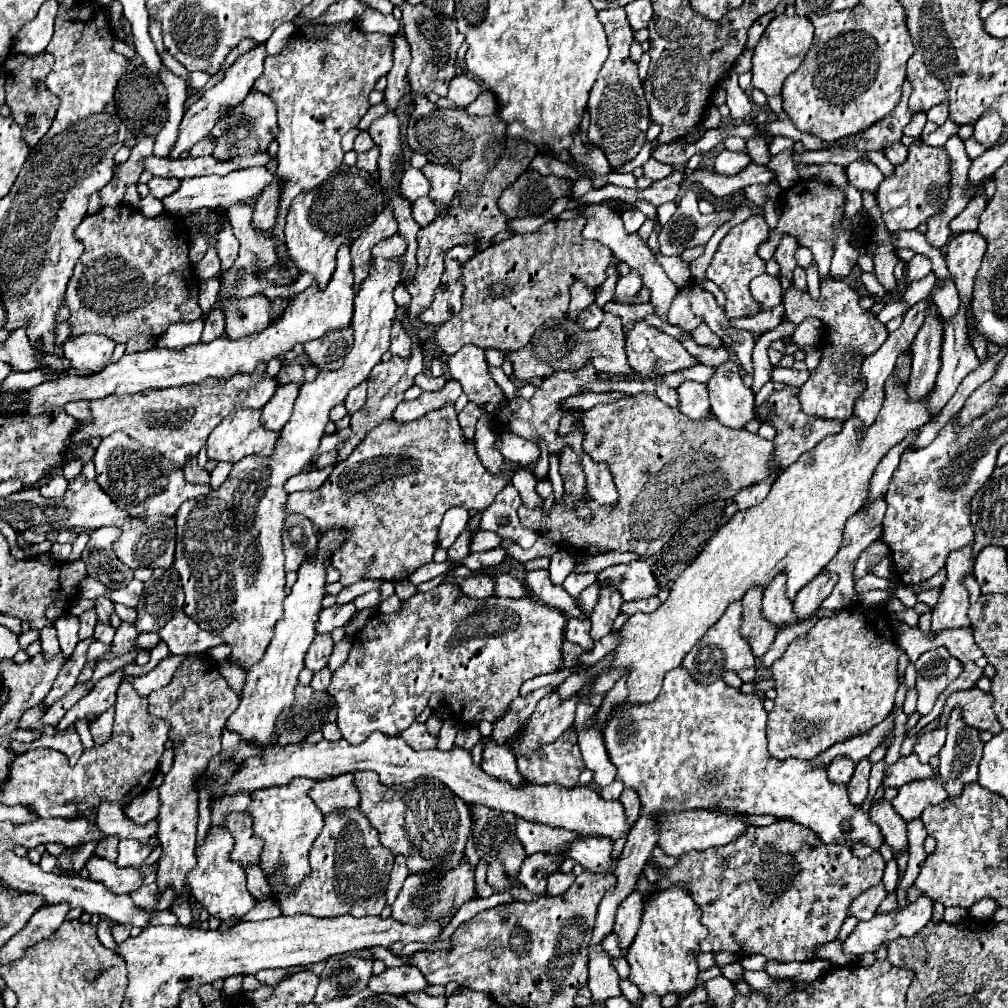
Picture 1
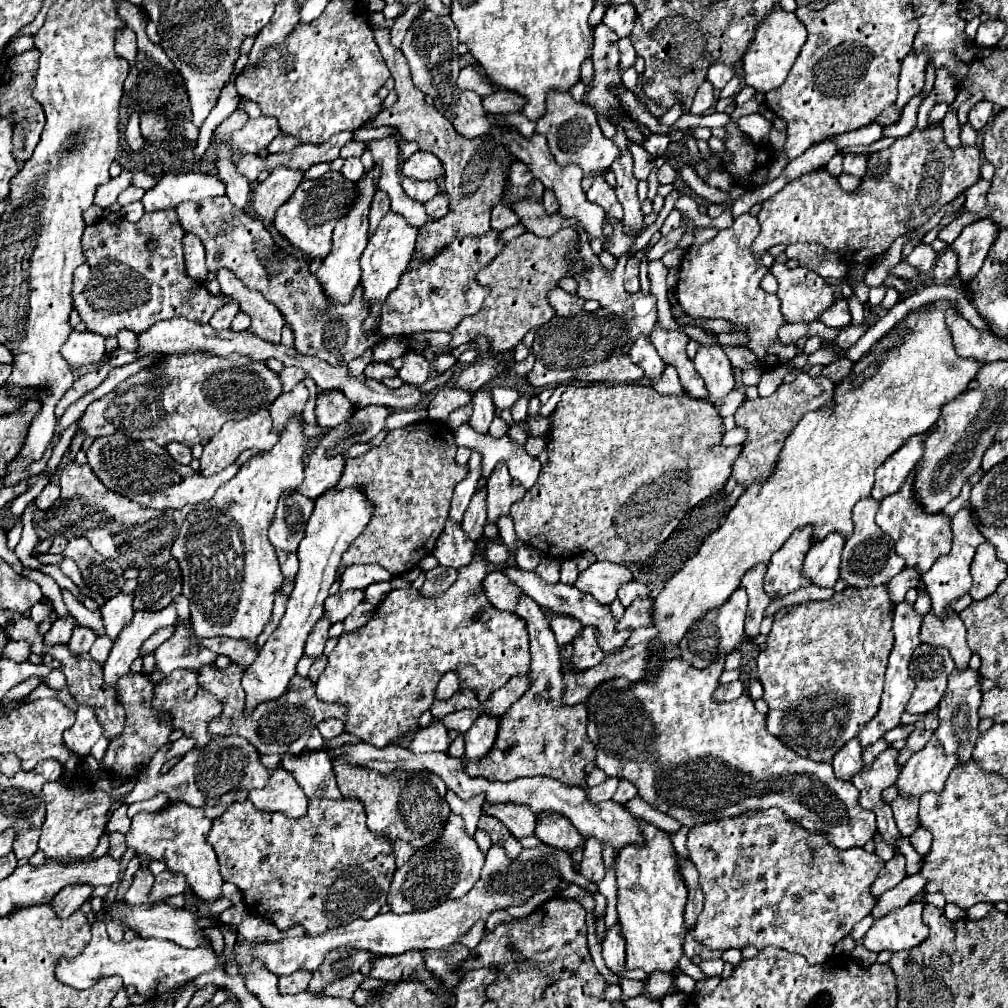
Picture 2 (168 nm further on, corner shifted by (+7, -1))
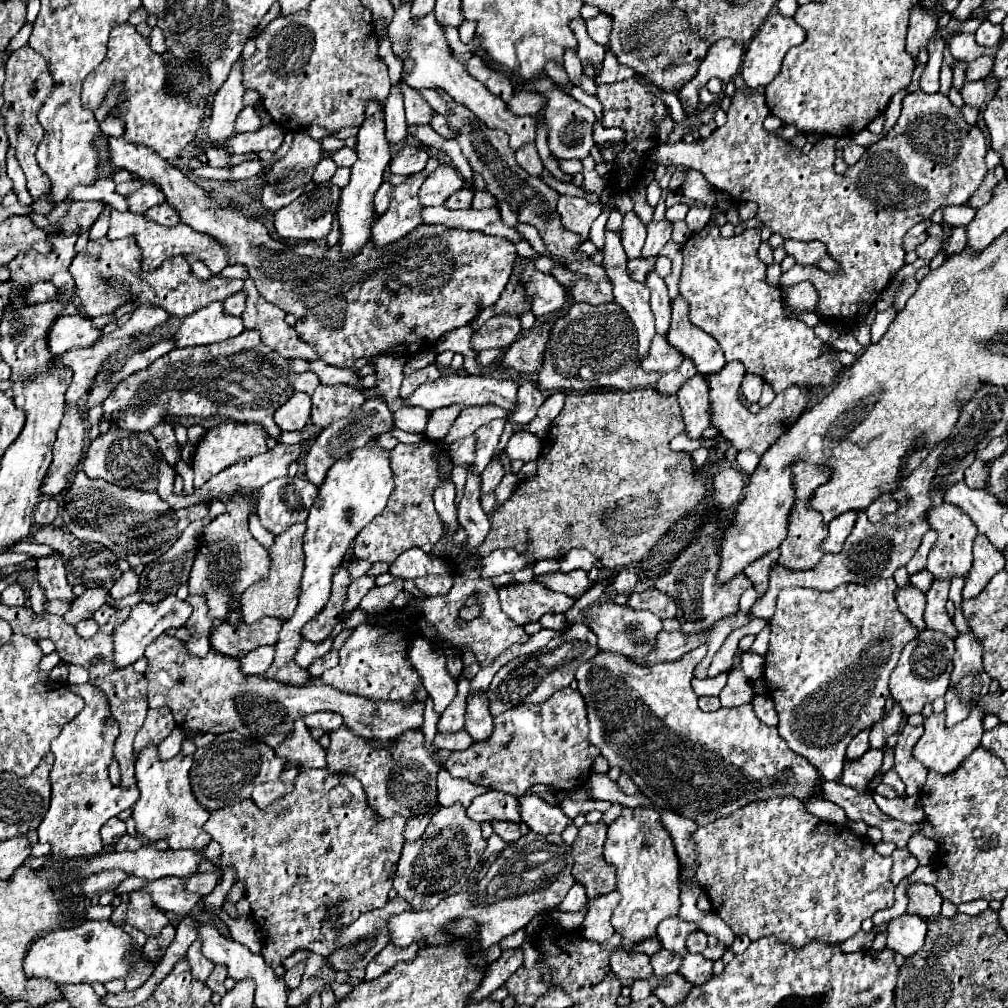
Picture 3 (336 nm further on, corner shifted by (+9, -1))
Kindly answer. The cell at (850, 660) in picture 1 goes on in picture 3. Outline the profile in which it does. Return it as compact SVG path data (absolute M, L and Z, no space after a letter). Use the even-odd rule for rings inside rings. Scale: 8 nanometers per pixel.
M882 579L874 585L846 583L828 593L794 587L782 589L778 595L776 615L770 621L770 647L764 657L764 681L768 685L768 695L776 703L780 735L788 747L808 759L826 781L836 781L842 775L846 747L852 737L884 715L884 705L890 695L890 673L904 645L920 633L910 619L900 613L894 601L894 589L894 579Z

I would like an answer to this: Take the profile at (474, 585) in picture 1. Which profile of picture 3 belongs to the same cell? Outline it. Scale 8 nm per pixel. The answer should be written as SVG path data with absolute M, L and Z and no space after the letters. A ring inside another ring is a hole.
M534 581L526 585L506 585L506 589L498 589L498 597L502 611L518 625L538 621L544 613L566 613L576 603L576 597L542 589L542 585Z

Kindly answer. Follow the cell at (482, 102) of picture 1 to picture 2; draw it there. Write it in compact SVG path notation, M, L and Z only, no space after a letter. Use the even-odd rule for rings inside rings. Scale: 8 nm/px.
M498 89L488 97L482 97L482 107L486 113L514 113L520 111L524 105L524 99L520 99L516 93L508 93L506 89Z

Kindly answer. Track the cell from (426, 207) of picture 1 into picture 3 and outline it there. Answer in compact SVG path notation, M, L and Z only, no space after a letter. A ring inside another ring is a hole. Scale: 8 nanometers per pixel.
M464 187L458 193L454 193L450 197L450 201L446 201L448 209L470 209L472 207L472 199L474 199L474 189L472 187Z

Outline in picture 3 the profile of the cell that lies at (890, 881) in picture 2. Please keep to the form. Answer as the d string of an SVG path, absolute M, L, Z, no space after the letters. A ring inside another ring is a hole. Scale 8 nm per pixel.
M896 849L892 853L892 859L894 859L894 867L892 867L892 873L890 873L890 881L894 885L898 885L904 877L912 875L914 869L918 867L918 859L908 849Z

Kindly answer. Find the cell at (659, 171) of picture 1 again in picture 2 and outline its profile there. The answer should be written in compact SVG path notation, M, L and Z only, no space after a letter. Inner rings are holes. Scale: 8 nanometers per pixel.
M664 163L658 171L656 171L656 177L660 183L674 183L676 181L676 169L670 165L670 163Z

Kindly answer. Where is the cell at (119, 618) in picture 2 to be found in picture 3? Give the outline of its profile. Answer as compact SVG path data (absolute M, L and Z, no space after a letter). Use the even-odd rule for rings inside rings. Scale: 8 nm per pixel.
M130 569L130 571L122 573L122 577L112 585L110 595L112 595L114 599L122 599L122 597L132 595L132 593L136 593L136 591L138 591L138 575L134 573L134 569Z

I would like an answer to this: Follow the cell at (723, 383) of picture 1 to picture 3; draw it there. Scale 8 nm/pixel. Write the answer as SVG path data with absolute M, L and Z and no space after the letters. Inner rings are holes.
M678 295L672 301L672 321L668 329L668 341L694 361L698 373L704 375L718 373L726 363L724 353L718 341L714 341L714 337L692 325L688 309L690 305L686 303L686 299L682 299L682 295Z

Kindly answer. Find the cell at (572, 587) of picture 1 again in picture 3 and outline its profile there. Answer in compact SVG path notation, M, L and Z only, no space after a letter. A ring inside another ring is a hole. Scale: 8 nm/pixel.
M572 549L568 551L562 559L560 559L560 571L570 571L570 569L584 569L584 571L590 571L594 569L596 565L600 565L600 561L584 551L584 549Z

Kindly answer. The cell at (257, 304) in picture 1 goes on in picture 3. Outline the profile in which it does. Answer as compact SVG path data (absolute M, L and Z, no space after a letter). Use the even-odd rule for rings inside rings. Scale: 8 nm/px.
M187 255L186 259L187 259L193 273L197 277L206 280L212 276L211 271L198 258L194 257L193 255Z

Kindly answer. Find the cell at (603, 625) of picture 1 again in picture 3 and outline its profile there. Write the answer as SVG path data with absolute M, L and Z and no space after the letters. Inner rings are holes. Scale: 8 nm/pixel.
M576 621L564 635L554 637L546 647L506 663L496 673L494 681L488 687L490 713L496 717L508 709L522 705L522 703L536 703L536 705L544 703L552 693L556 693L562 687L568 687L574 679L574 671L578 669L578 665L592 659L598 651L600 649L596 645L594 631L586 623Z

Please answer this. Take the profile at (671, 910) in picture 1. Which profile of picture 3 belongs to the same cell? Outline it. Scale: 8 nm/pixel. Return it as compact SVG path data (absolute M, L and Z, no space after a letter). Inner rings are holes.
M624 807L622 815L608 827L608 839L604 843L604 859L616 869L618 893L622 895L620 905L614 909L612 925L622 933L622 947L632 951L632 945L658 937L654 929L658 921L676 917L680 909L678 897L678 875L680 863L674 853L670 833L660 821L660 811L654 807Z

